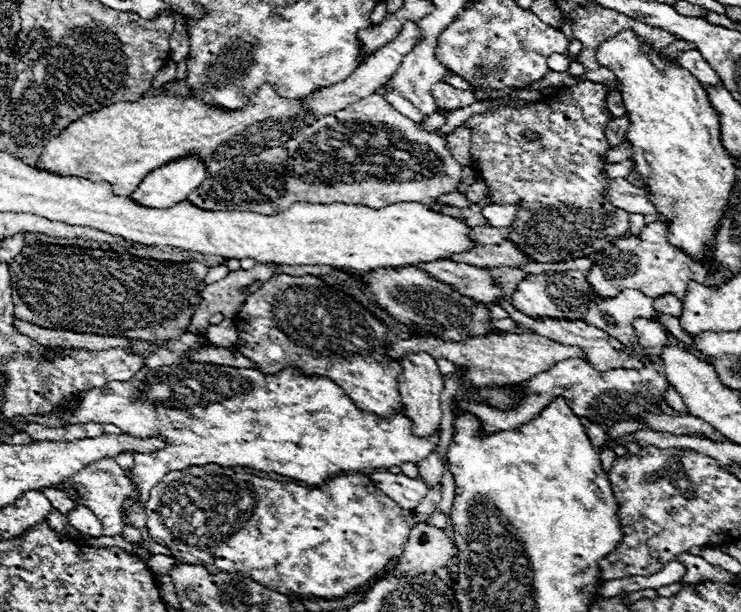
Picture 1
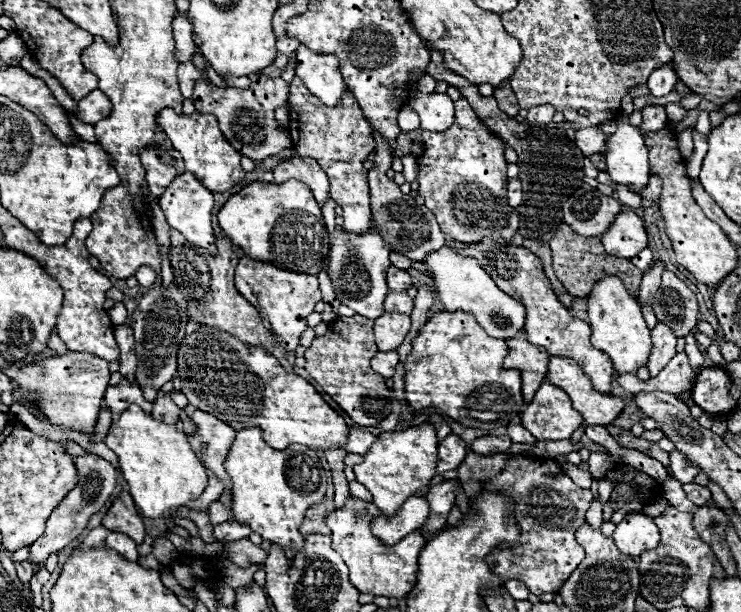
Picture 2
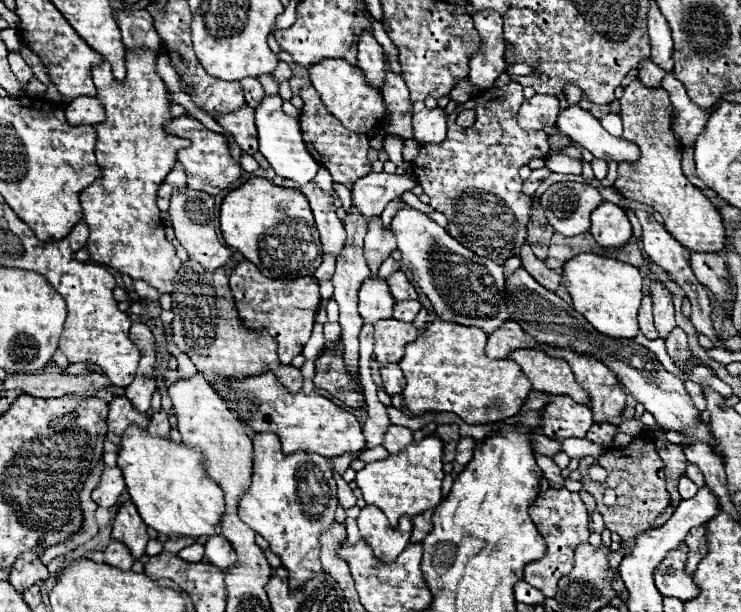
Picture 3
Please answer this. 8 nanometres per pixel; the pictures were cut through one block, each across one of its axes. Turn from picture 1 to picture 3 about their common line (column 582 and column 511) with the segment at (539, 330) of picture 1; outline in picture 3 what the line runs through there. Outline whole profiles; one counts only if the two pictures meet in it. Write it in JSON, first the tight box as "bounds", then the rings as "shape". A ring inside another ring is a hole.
{"bounds":[486,322,536,360],"shape":[[[504,322],[502,328],[498,328],[488,336],[486,354],[498,360],[508,358],[510,350],[518,348],[536,348],[536,340],[532,340],[532,336],[526,334],[516,322]]]}

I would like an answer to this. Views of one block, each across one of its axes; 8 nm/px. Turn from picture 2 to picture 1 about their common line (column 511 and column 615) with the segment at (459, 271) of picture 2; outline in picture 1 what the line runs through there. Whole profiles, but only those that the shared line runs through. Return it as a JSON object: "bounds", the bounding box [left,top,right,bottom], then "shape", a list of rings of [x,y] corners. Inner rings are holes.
{"bounds":[584,288,656,346],"shape":[[[590,288],[590,302],[584,314],[584,322],[618,338],[618,342],[624,346],[634,346],[636,334],[632,320],[638,316],[652,320],[654,312],[656,310],[652,306],[652,300],[638,290],[630,288],[620,292],[616,298],[600,298]]]}

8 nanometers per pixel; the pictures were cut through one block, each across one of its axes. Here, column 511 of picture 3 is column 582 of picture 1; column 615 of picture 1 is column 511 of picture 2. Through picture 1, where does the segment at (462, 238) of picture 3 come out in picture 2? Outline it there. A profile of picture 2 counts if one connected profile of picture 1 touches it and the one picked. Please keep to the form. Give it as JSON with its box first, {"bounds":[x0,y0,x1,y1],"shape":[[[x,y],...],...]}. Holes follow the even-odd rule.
{"bounds":[418,98,518,244],"shape":[[[460,98],[454,124],[444,134],[422,132],[424,152],[418,156],[418,196],[426,200],[426,208],[436,216],[440,230],[464,244],[476,244],[482,238],[510,242],[518,230],[518,212],[508,206],[506,192],[506,158],[504,140],[490,132],[474,114],[470,104]]]}

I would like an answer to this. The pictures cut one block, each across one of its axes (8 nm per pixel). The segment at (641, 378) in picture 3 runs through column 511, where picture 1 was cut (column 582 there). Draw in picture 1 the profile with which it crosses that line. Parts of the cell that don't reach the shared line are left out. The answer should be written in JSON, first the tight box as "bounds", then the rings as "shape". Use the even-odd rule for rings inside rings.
{"bounds":[512,270,588,320],"shape":[[[578,270],[564,272],[544,272],[544,274],[528,274],[512,294],[512,306],[530,316],[550,316],[550,318],[566,318],[566,320],[582,320],[588,302],[588,280]]]}

